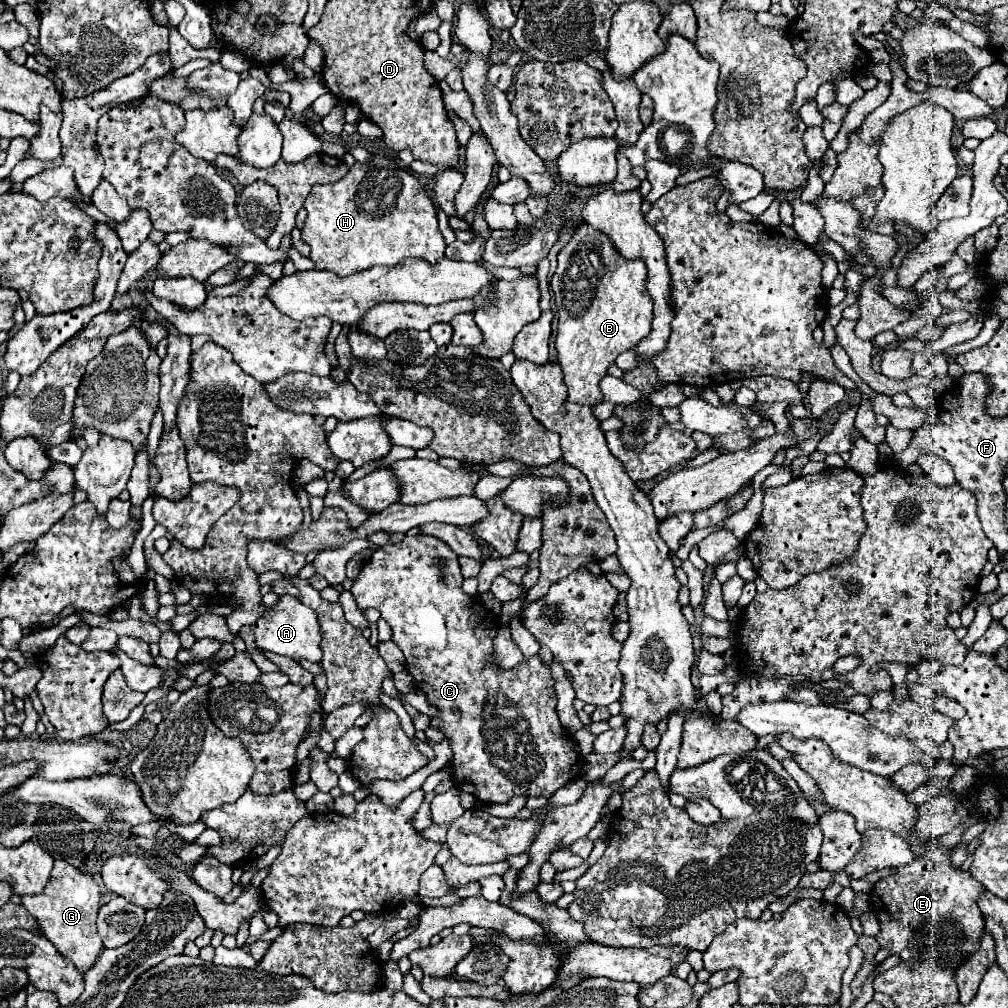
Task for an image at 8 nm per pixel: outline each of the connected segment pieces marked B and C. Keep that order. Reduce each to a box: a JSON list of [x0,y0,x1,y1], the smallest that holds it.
[[552,224,652,406],[352,534,584,804]]

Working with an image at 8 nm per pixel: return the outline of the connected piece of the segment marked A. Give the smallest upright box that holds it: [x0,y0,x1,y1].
[252,594,322,662]

